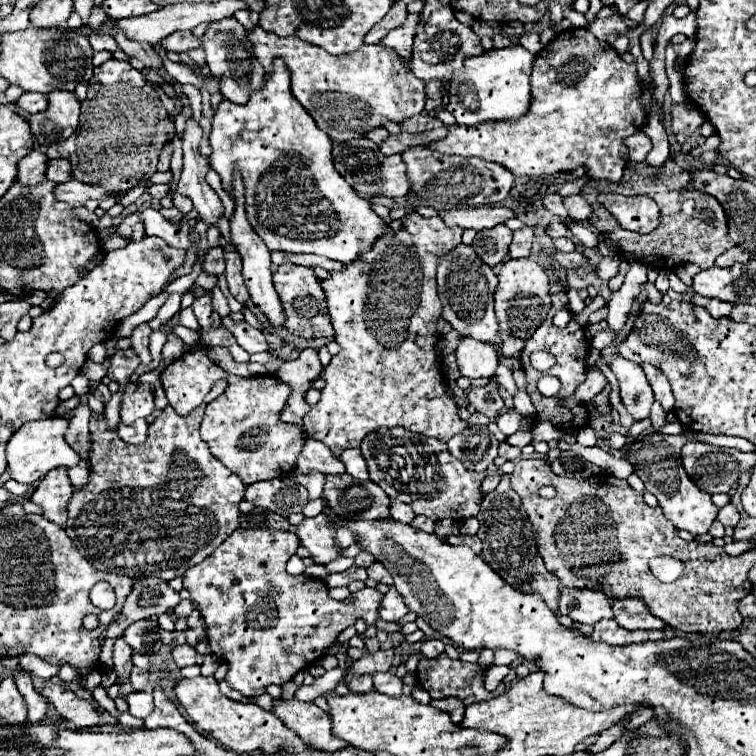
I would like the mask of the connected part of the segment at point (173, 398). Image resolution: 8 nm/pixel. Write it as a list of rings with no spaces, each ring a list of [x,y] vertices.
[[[193,349],[193,351],[183,353],[179,359],[175,359],[171,365],[167,365],[161,371],[161,383],[163,383],[163,389],[165,389],[165,395],[167,395],[169,405],[179,415],[185,415],[185,413],[193,411],[195,407],[199,407],[203,403],[205,395],[211,391],[211,387],[219,379],[227,379],[227,375],[229,373],[225,369],[221,369],[215,361],[209,359],[209,355],[207,355],[205,349]]]

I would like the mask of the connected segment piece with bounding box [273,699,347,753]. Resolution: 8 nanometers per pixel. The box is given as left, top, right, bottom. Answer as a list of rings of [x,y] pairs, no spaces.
[[[275,701],[275,715],[291,729],[295,731],[305,745],[313,749],[321,749],[327,753],[341,751],[347,747],[345,741],[337,739],[331,733],[331,717],[323,709],[319,709],[313,703],[301,703],[301,701]]]

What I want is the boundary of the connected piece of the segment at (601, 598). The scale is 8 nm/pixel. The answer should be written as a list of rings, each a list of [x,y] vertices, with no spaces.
[[[561,589],[559,611],[569,615],[575,623],[595,625],[601,619],[613,619],[611,603],[605,593],[597,589]]]

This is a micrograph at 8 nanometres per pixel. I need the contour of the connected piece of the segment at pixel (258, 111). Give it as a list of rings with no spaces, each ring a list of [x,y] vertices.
[[[279,57],[273,61],[273,71],[265,75],[263,85],[249,95],[245,105],[235,105],[227,99],[219,103],[213,115],[209,141],[213,149],[209,163],[221,175],[225,191],[231,191],[233,169],[241,171],[245,181],[247,219],[271,251],[313,253],[349,265],[367,253],[381,235],[391,231],[391,227],[375,215],[369,201],[359,197],[355,189],[335,171],[331,159],[331,139],[327,133],[317,129],[313,117],[309,117],[303,105],[293,97],[291,73]]]

